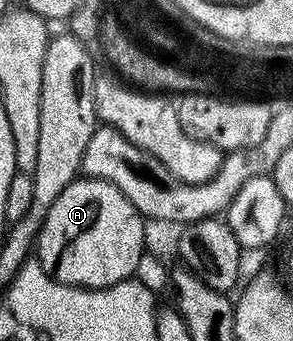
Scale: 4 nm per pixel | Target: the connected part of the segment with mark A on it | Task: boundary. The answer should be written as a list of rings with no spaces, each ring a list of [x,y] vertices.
[[[95,177],[75,179],[52,203],[38,232],[36,259],[43,271],[52,279],[77,289],[103,289],[121,281],[129,281],[146,253],[144,241],[145,220],[137,207],[132,204],[112,183],[97,181]]]

